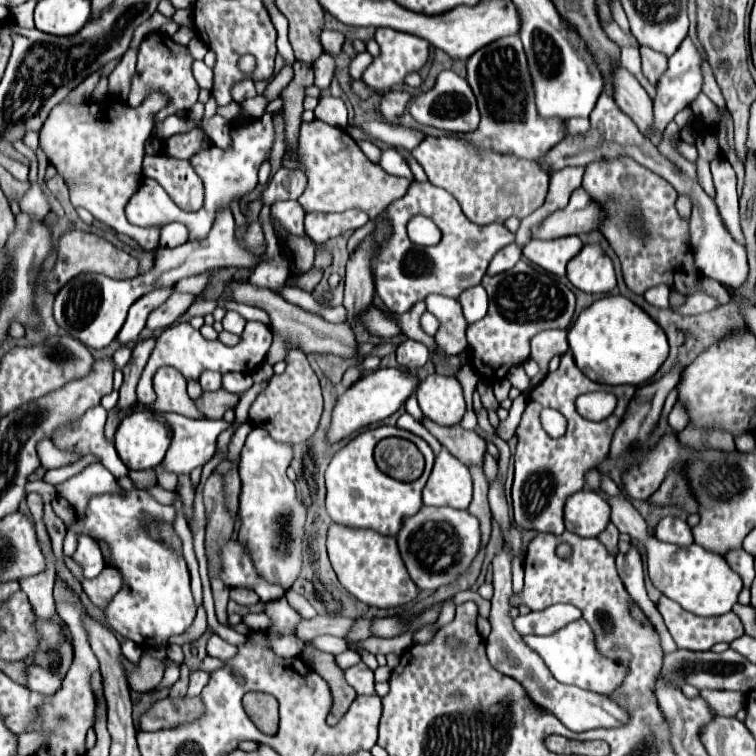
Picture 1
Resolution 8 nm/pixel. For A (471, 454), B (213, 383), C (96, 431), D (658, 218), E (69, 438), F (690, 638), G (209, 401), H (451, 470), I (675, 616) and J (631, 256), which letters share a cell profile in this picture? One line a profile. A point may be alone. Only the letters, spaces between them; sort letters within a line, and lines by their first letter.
A
B
C E
D J
F I
G
H

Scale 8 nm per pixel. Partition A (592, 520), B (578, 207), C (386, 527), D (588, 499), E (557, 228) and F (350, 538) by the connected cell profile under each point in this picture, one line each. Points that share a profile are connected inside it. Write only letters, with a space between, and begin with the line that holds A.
A D
B E
C
F

